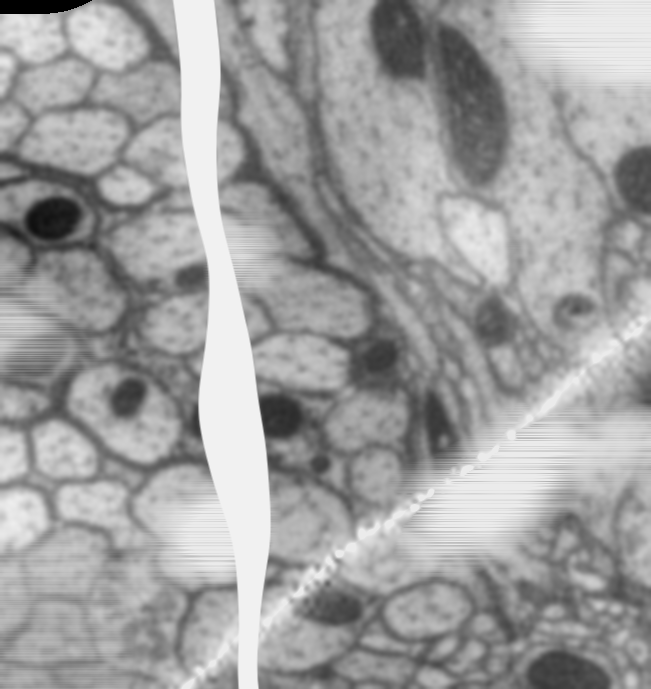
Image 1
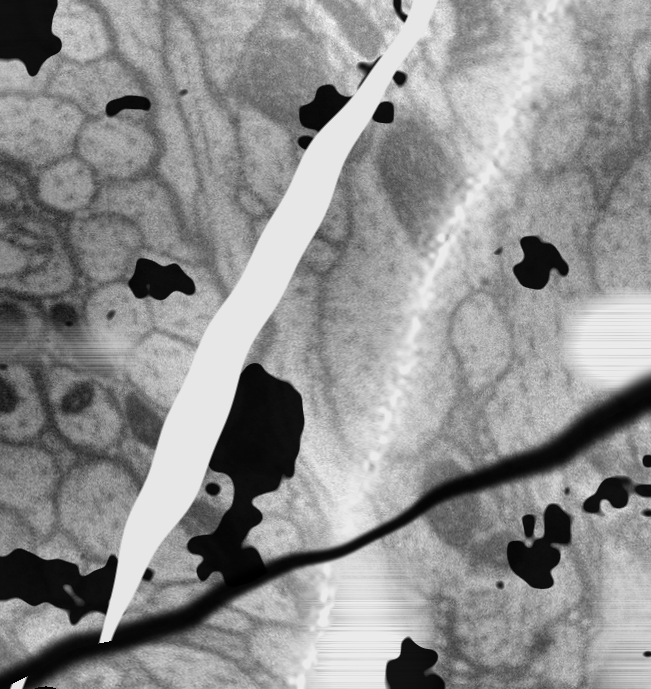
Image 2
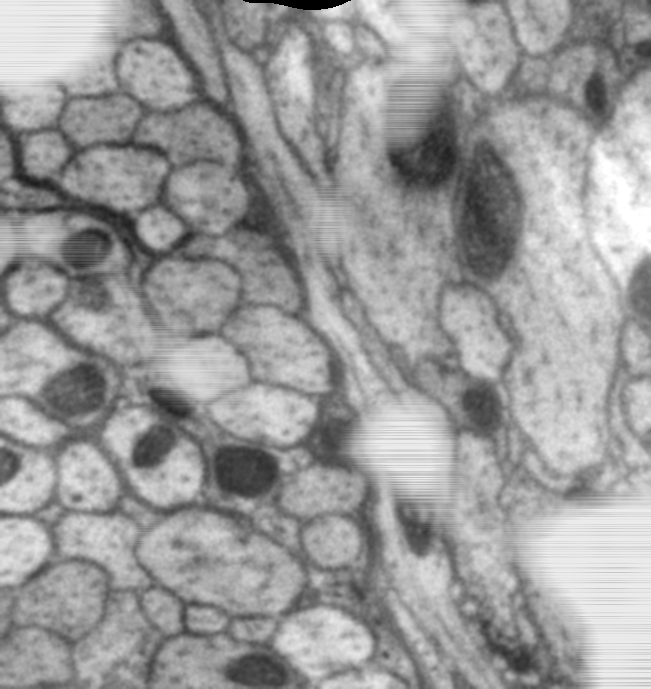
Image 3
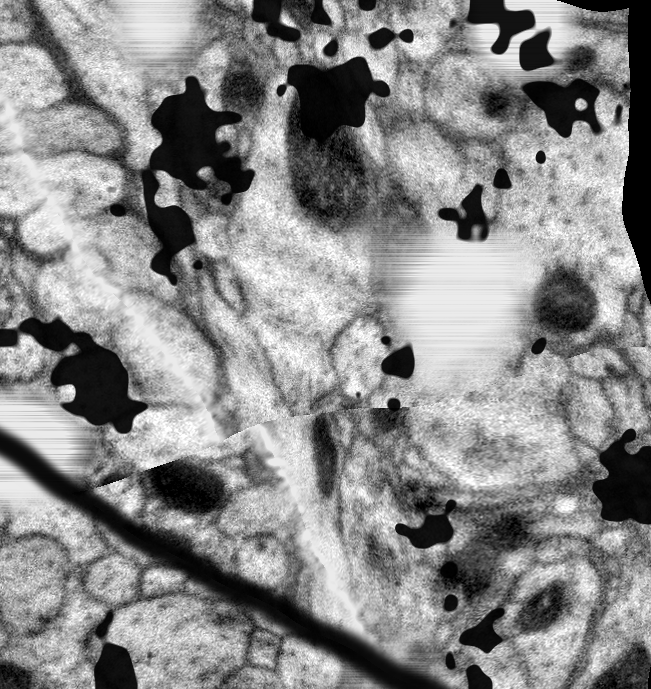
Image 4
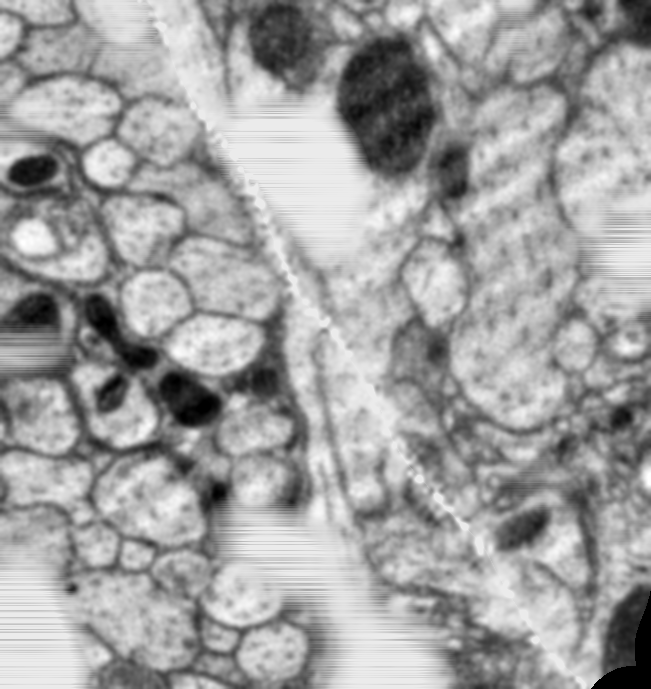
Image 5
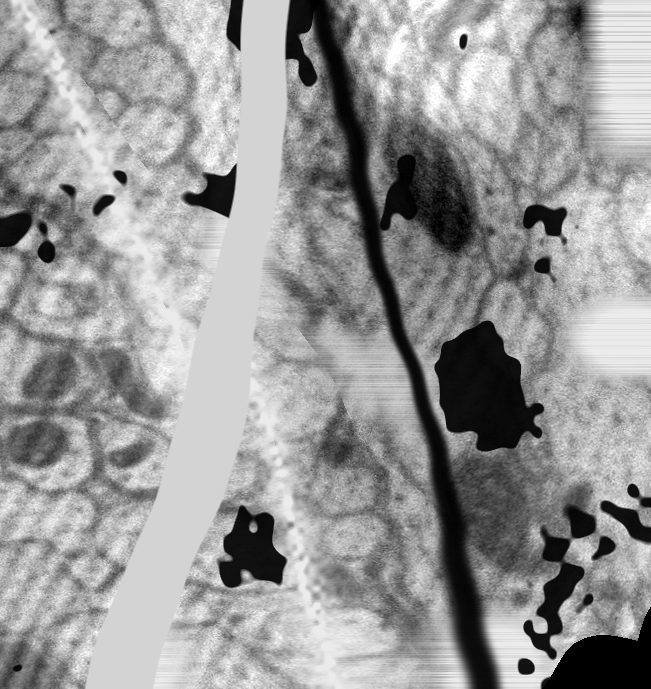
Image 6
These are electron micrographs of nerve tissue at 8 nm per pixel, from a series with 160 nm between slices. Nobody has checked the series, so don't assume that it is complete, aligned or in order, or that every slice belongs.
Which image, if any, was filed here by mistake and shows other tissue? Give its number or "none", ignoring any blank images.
none

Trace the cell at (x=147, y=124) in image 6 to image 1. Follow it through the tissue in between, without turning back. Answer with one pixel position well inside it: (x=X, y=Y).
(x=177, y=154)

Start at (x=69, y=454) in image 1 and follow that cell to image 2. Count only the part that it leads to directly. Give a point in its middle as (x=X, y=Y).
(x=2, y=400)

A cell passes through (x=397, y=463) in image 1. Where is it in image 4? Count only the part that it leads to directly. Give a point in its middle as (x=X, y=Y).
(x=261, y=562)

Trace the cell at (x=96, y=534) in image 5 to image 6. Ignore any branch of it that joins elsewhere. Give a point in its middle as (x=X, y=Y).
(x=89, y=568)

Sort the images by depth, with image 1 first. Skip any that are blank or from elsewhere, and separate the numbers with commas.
1, 3, 4, 5, 2, 6

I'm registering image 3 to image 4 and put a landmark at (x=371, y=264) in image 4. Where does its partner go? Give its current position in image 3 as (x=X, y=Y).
(x=463, y=256)

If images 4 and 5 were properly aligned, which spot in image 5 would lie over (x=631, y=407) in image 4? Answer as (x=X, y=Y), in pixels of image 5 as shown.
(x=616, y=324)

